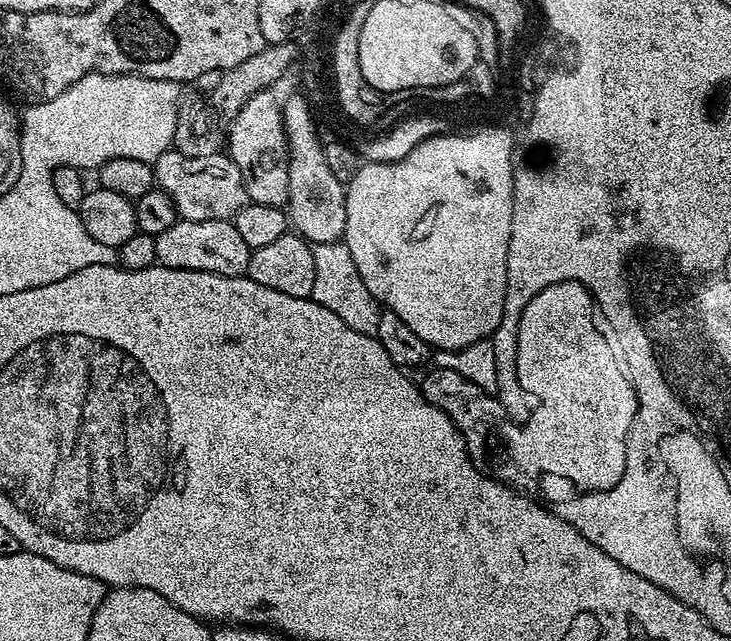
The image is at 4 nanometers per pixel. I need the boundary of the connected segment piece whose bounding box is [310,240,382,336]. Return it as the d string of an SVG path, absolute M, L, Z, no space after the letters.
M335 240L325 244L313 244L314 254L314 290L310 299L326 306L333 314L338 314L350 330L358 330L358 334L375 336L378 330L378 318L382 306L366 290L366 282L362 282L362 274L358 274L358 266L354 266L354 258L350 258L350 250L343 242Z

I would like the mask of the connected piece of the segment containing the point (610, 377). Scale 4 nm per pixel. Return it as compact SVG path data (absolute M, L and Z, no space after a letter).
M559 280L550 286L546 286L538 294L534 294L534 298L530 298L530 302L520 315L518 342L516 343L516 369L518 370L518 382L522 382L522 386L537 403L530 418L532 424L528 423L527 420L522 423L524 440L528 440L528 444L532 444L532 456L536 456L536 468L548 468L544 475L545 477L569 480L570 483L577 484L580 490L604 492L616 486L621 481L622 474L625 473L629 430L632 428L633 420L637 414L637 394L627 373L622 369L611 339L607 335L604 337L600 333L601 325L598 323L598 320L598 325L596 325L595 319L597 320L597 317L594 315L592 293L586 290L586 286L582 286L573 280Z

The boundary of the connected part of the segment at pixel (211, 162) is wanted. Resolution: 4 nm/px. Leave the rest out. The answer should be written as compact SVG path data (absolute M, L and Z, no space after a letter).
M169 150L155 160L152 172L156 175L155 187L170 194L176 215L182 220L232 220L236 212L249 203L246 186L242 182L242 170L238 170L231 156L220 150L205 157L188 156L181 150Z

